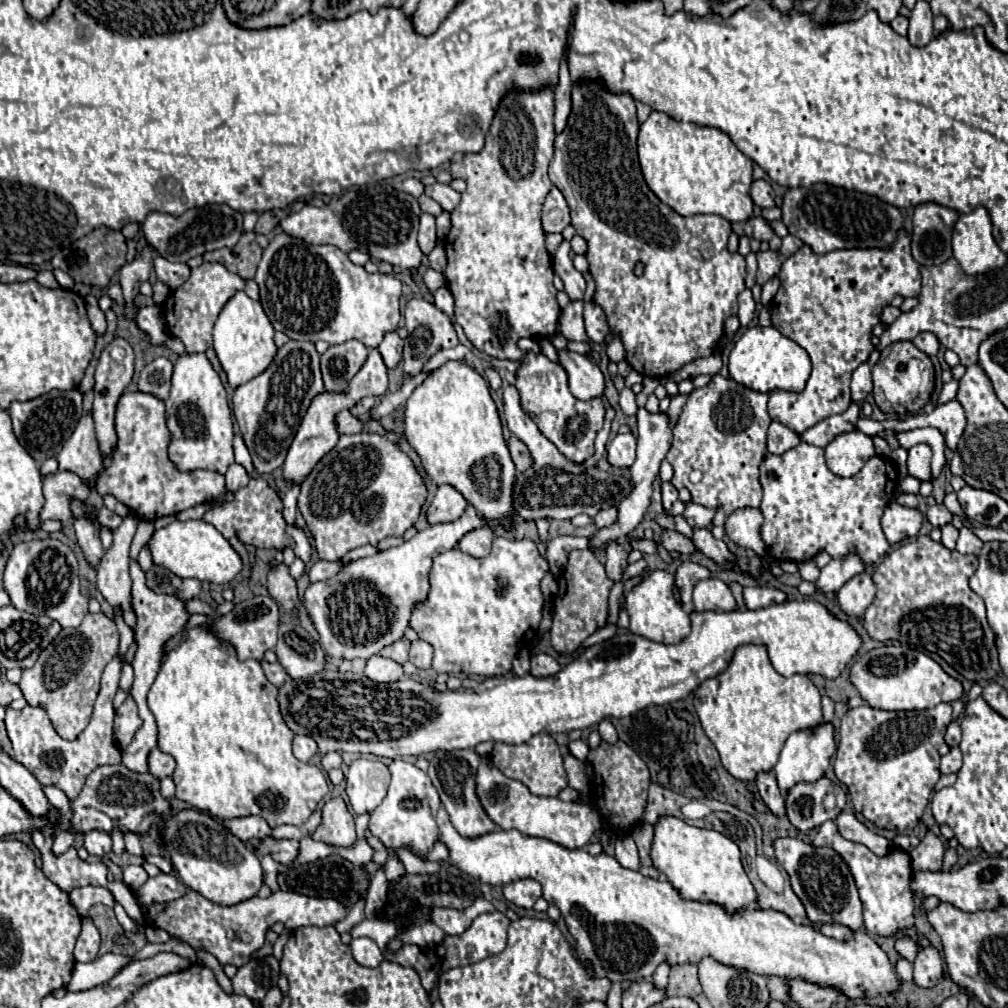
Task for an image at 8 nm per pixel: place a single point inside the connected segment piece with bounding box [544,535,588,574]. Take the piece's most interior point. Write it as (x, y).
(557, 552)

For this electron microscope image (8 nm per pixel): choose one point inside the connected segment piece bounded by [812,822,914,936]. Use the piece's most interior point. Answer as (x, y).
(883, 883)

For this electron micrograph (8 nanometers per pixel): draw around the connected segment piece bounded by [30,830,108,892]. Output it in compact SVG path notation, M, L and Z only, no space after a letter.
M32 830L32 842L34 846L40 850L42 854L42 862L44 862L44 876L48 880L52 880L58 888L62 888L64 892L70 892L78 886L108 886L106 874L108 874L108 866L104 862L84 862L78 858L76 850L70 848L66 854L62 856L54 856L52 854L52 838L48 838L48 834L42 834L40 830Z

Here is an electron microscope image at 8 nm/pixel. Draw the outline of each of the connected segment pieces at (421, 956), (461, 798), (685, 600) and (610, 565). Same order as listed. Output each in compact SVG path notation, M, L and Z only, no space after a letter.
M494 910L488 914L480 914L472 926L460 934L460 936L446 936L438 946L434 948L418 948L418 946L402 946L402 950L398 952L390 952L388 960L398 962L400 966L410 966L418 972L418 976L422 978L422 986L426 992L430 992L434 988L434 984L438 982L438 976L450 968L456 966L466 966L466 964L474 964L480 962L492 954L500 954L506 948L506 938L508 938L508 926L510 920L506 914Z
M460 750L460 752L436 752L434 758L430 760L428 776L432 778L432 784L436 786L440 800L444 808L450 814L450 820L454 828L464 836L464 838L478 838L494 830L494 822L484 814L478 798L476 798L476 788L474 788L474 774L478 768L480 758L476 758L474 750Z
M680 562L676 568L676 588L680 590L680 600L684 608L692 606L692 590L698 581L710 577L710 571L696 562Z
M610 542L606 548L606 576L612 582L620 582L626 566L628 566L628 554L622 550L618 542Z

